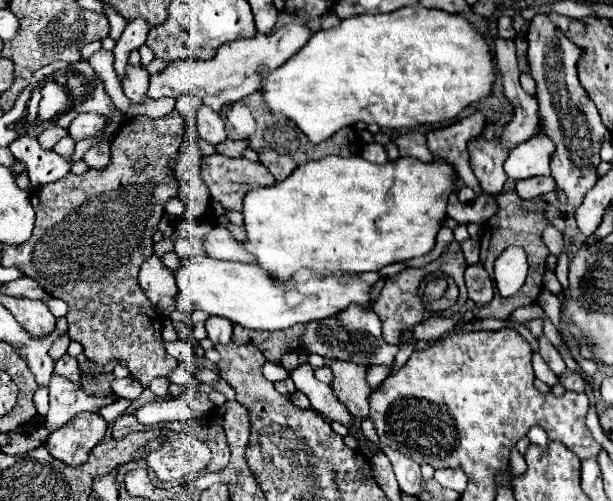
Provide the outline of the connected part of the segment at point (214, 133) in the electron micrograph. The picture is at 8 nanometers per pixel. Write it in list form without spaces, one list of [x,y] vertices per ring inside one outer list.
[[[202,105],[196,113],[196,127],[198,127],[198,133],[204,141],[212,143],[212,145],[218,145],[222,141],[226,141],[226,129],[224,129],[224,121],[222,117],[212,111],[208,105]]]

